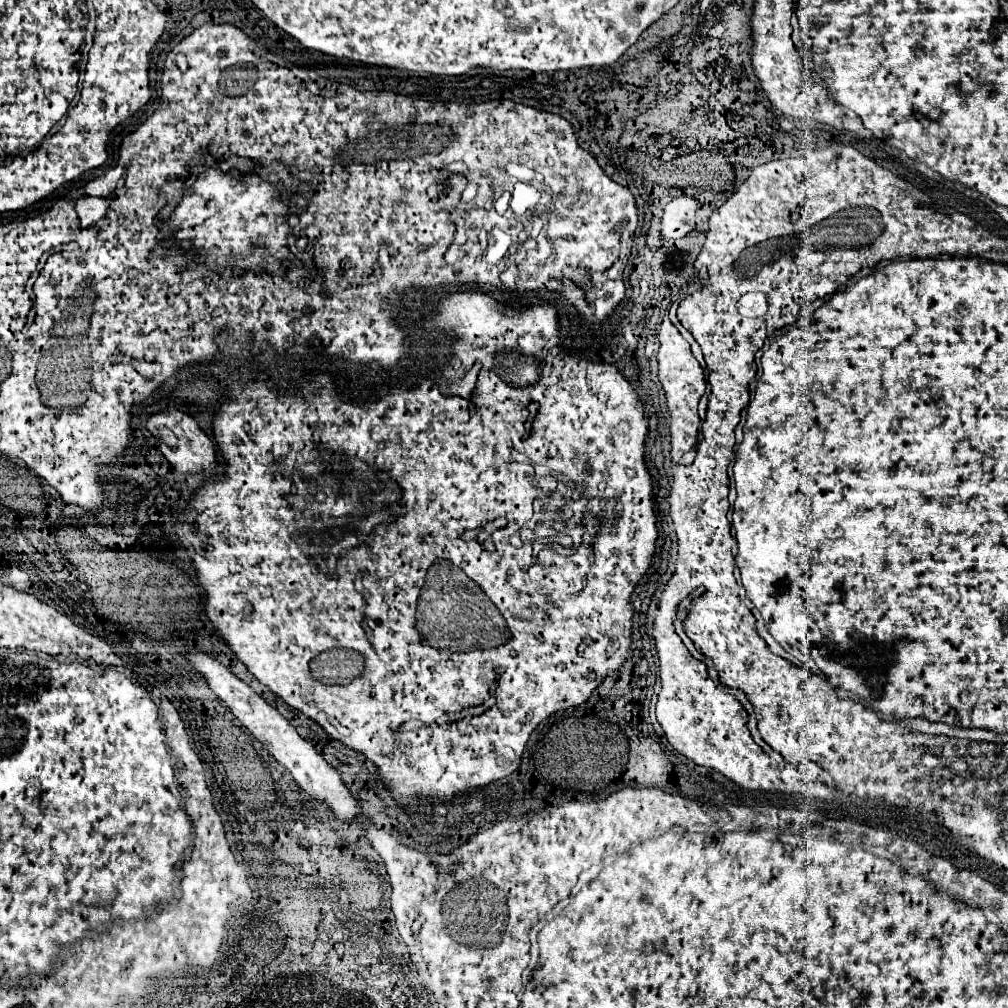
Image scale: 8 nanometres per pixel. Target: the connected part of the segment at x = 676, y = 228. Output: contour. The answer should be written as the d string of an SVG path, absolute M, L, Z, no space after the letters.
M675 198L665 206L661 218L661 234L669 240L683 238L697 224L697 202L693 198Z

